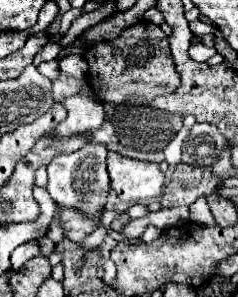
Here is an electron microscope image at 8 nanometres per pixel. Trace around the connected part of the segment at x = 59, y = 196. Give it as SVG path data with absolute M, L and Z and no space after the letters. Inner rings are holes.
M86 144L74 154L60 154L56 156L48 166L48 192L52 200L60 208L78 208L80 212L86 212L86 216L98 216L102 214L108 192L110 192L110 178L106 172L106 156L108 150L102 144ZM88 204L88 208L84 208Z

